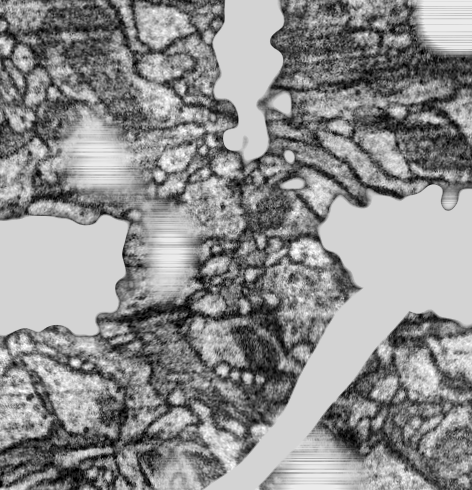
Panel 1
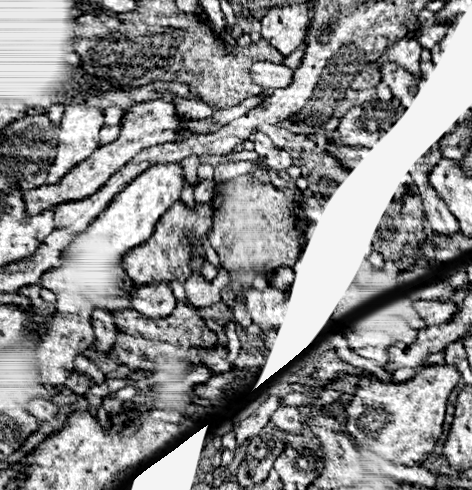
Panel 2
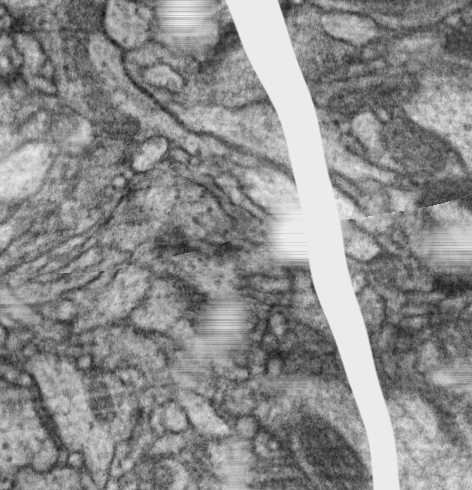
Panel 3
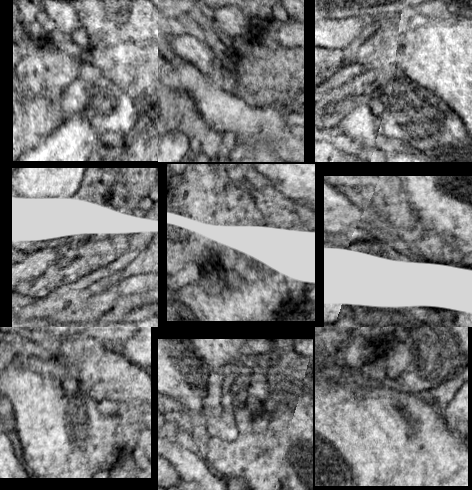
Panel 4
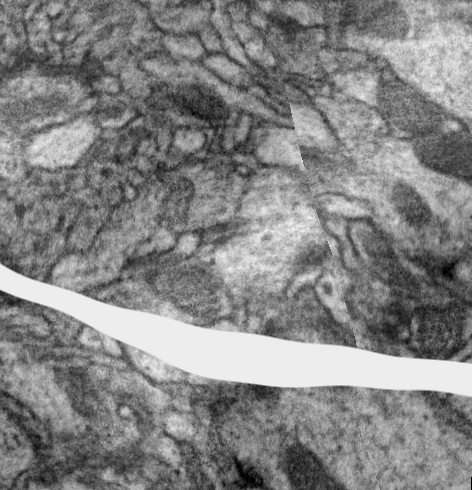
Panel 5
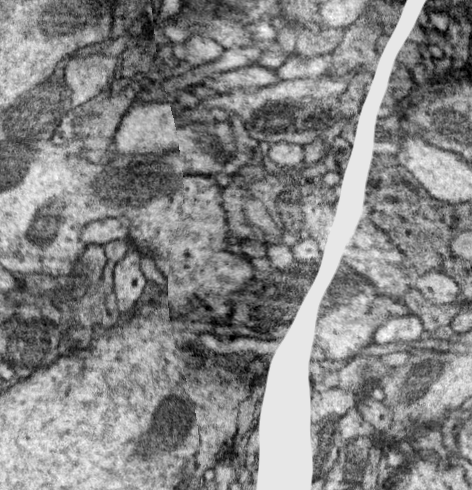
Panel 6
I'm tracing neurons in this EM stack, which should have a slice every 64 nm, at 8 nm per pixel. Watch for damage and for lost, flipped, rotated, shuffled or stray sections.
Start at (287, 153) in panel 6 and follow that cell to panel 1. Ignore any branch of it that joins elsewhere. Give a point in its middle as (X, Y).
(176, 161)

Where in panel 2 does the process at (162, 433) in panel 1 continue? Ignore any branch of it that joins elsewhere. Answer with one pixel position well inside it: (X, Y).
(286, 419)

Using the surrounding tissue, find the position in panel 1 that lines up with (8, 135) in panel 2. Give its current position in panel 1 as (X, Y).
(439, 127)

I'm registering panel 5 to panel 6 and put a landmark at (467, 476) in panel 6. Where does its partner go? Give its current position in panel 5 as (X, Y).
(23, 487)

